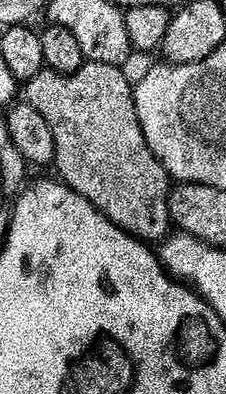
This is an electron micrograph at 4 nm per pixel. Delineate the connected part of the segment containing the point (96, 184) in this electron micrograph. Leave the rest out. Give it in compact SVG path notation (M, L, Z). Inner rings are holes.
M91 62L85 63L73 76L60 76L57 72L43 70L27 81L26 100L34 106L34 110L38 110L38 114L42 114L42 118L46 118L50 126L56 147L54 168L60 171L59 179L89 200L123 232L141 242L153 242L162 239L172 224L172 216L168 212L170 177L146 142L138 122L133 85L128 85L122 73L120 68Z

